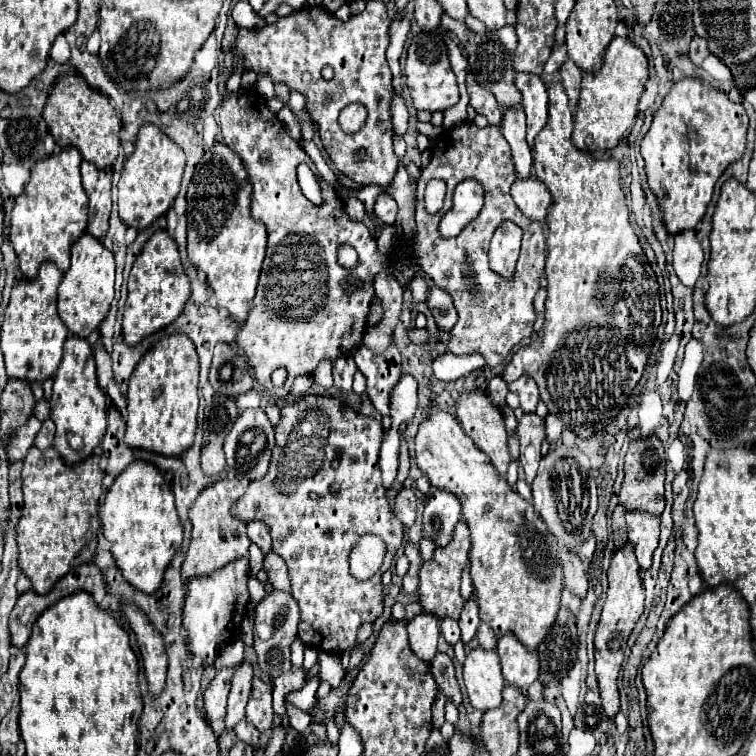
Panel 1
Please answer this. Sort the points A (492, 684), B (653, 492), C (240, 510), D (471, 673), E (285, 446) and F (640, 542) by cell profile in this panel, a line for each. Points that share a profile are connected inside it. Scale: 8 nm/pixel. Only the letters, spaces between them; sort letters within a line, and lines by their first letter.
A D
B
C E
F

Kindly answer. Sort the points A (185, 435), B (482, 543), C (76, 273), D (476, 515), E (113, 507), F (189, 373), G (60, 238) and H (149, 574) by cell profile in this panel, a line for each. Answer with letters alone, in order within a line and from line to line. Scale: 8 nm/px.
A F
B D
C
E H
G

